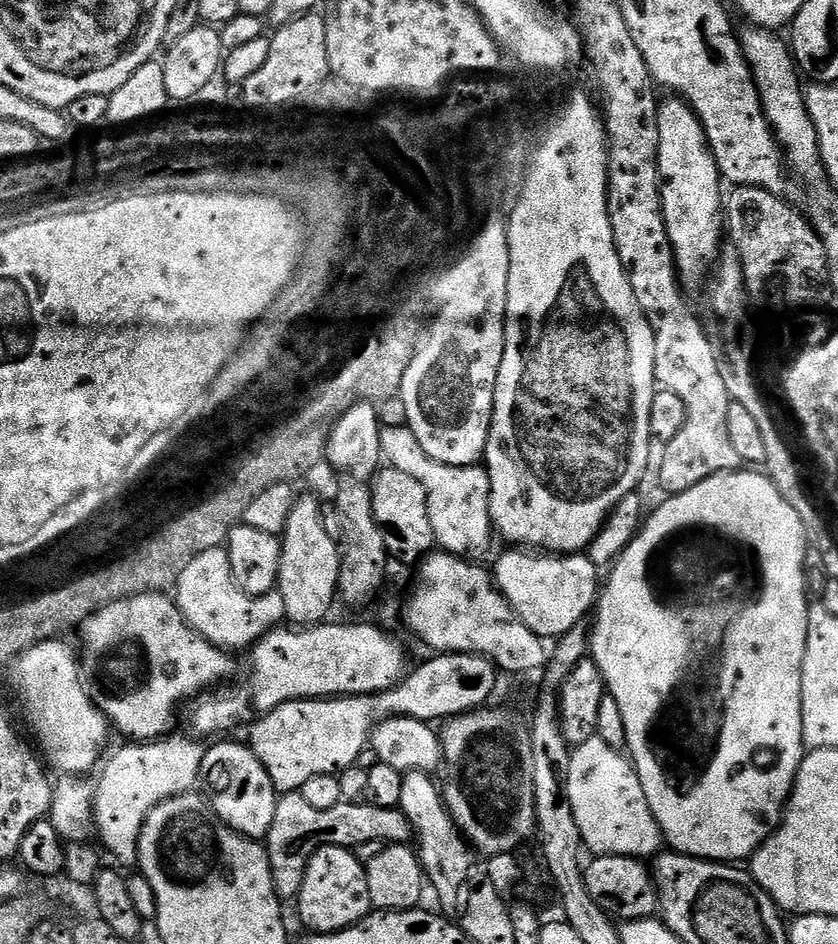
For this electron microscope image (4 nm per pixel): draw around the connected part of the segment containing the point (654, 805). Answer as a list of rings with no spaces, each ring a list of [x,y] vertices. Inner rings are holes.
[[[760,470],[720,472],[717,476],[711,476],[698,482],[698,486],[694,486],[690,490],[669,495],[667,499],[668,501],[649,520],[647,517],[643,521],[636,537],[630,541],[627,548],[611,565],[612,573],[608,576],[608,585],[605,588],[603,585],[598,596],[598,603],[594,608],[596,624],[591,625],[590,656],[595,660],[598,670],[602,670],[607,695],[612,696],[618,702],[618,707],[622,712],[622,721],[626,728],[626,752],[642,782],[642,791],[646,794],[646,802],[656,816],[663,839],[667,843],[669,840],[672,843],[669,845],[675,851],[682,852],[685,856],[697,856],[699,860],[744,862],[755,856],[764,841],[772,835],[775,829],[780,827],[780,821],[784,819],[792,789],[796,786],[796,775],[806,755],[802,738],[802,662],[806,658],[808,609],[810,607],[804,586],[804,561],[808,558],[810,543],[798,511],[782,498],[782,494],[775,488],[774,482]],[[679,564],[685,568],[685,572],[677,574],[677,582],[689,584],[692,587],[692,596],[696,599],[697,606],[708,608],[709,614],[717,620],[717,630],[725,631],[724,636],[720,632],[688,632],[687,622],[672,609],[672,568],[678,567]],[[748,576],[752,576],[752,580],[756,584],[764,583],[760,588],[760,597],[749,608],[742,609],[737,614],[736,621],[728,628],[728,616],[724,611],[729,608],[730,611],[736,612],[743,606],[744,599],[748,596]],[[723,640],[724,664],[717,666],[716,676],[684,676],[687,674],[692,660],[696,664],[710,663],[712,648],[718,647]]]

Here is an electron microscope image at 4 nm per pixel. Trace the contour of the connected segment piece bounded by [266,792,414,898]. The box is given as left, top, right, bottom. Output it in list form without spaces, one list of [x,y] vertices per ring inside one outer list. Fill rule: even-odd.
[[[299,792],[281,795],[276,802],[274,822],[270,822],[266,837],[276,894],[281,898],[299,897],[308,859],[328,844],[354,850],[366,842],[380,842],[383,846],[408,844],[413,836],[408,819],[395,808],[380,808],[371,802],[341,802],[330,810],[314,810],[314,806],[309,806]]]

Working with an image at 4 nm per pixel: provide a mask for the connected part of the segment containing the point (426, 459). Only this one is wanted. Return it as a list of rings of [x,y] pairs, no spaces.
[[[407,426],[381,427],[380,429],[380,451],[383,459],[389,465],[405,474],[410,474],[410,478],[418,478],[422,482],[422,490],[426,490],[426,502],[430,510],[430,526],[434,526],[434,538],[436,544],[443,551],[451,552],[453,556],[463,556],[473,562],[479,561],[479,556],[484,556],[488,552],[488,547],[492,544],[494,529],[490,518],[490,478],[487,467],[471,464],[470,466],[446,466],[442,462],[434,462],[422,446],[418,446],[418,438]]]

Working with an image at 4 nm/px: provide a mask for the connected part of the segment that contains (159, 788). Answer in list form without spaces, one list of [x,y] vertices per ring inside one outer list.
[[[192,736],[170,737],[148,743],[126,744],[108,762],[105,761],[100,780],[95,783],[93,825],[102,838],[101,845],[110,850],[121,869],[133,869],[139,863],[137,842],[140,840],[141,826],[153,809],[172,797],[193,791],[199,783],[201,764],[207,752],[205,745],[202,746],[203,743]]]

